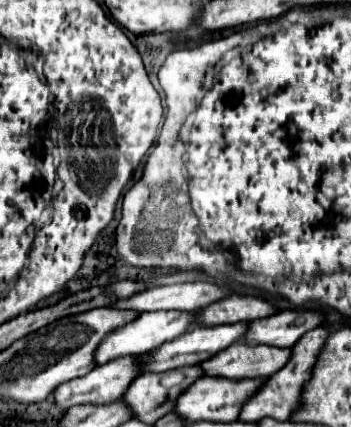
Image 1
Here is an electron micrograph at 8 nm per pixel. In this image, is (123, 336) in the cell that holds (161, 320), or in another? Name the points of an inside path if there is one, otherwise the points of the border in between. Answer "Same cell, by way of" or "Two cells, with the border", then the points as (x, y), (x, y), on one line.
Same cell, by way of (142, 332)

